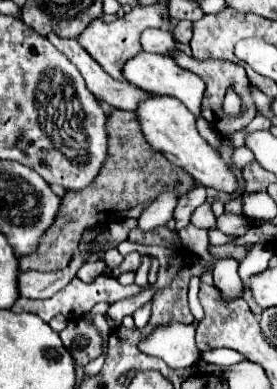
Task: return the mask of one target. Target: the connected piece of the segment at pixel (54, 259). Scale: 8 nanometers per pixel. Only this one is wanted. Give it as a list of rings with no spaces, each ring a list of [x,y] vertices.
[[[115,110],[107,118],[107,134],[109,134],[109,156],[103,164],[103,170],[97,174],[95,182],[83,190],[67,192],[63,198],[63,218],[55,224],[55,230],[43,238],[43,246],[35,254],[21,256],[19,266],[21,270],[39,270],[39,272],[57,272],[63,270],[73,254],[77,252],[81,232],[87,226],[97,224],[111,224],[115,220],[125,218],[139,218],[141,212],[163,192],[173,192],[177,196],[187,194],[195,180],[191,174],[171,166],[159,152],[151,150],[151,144],[143,138],[139,130],[139,122],[135,122],[135,114],[127,110]]]

